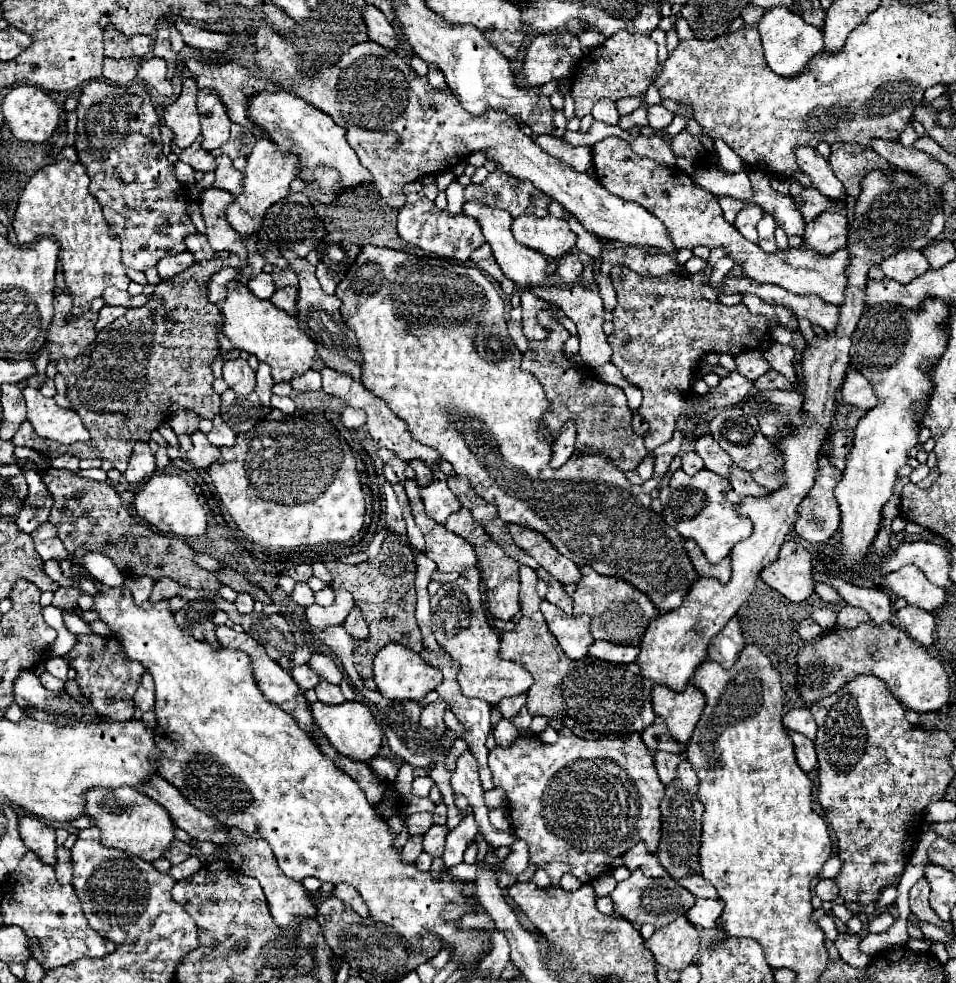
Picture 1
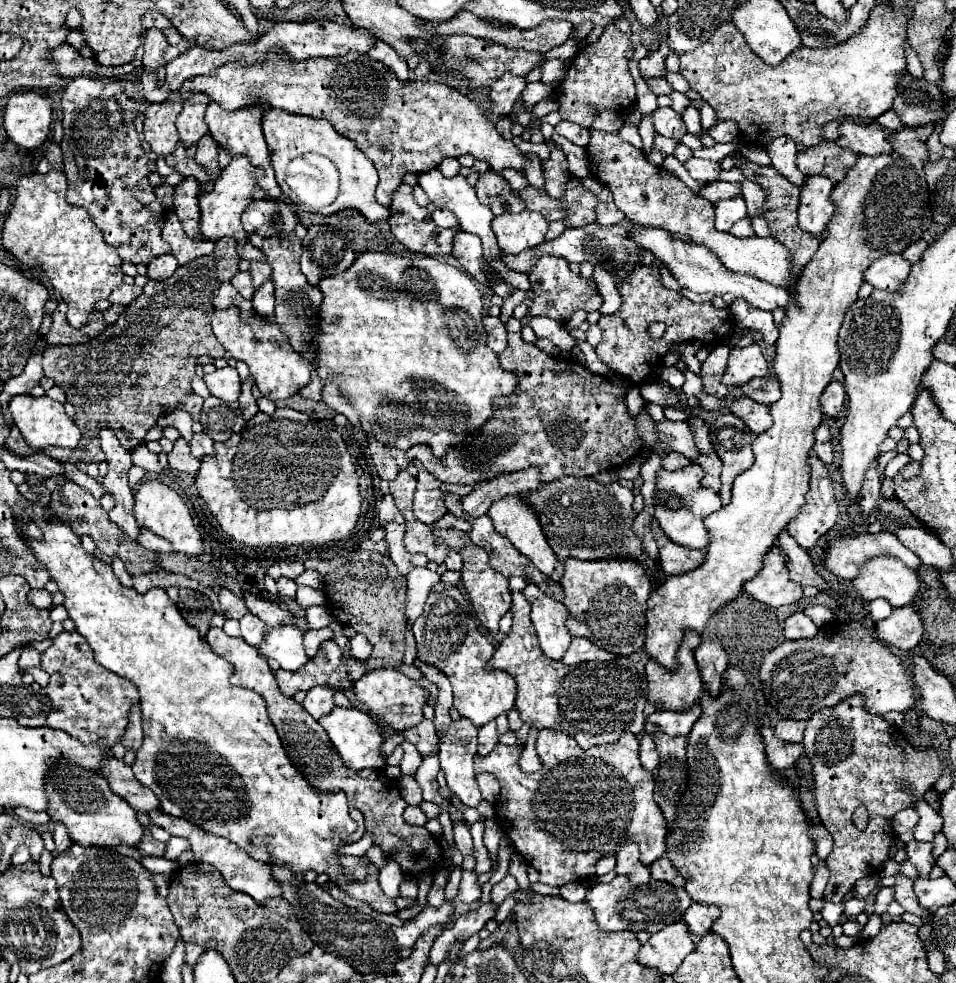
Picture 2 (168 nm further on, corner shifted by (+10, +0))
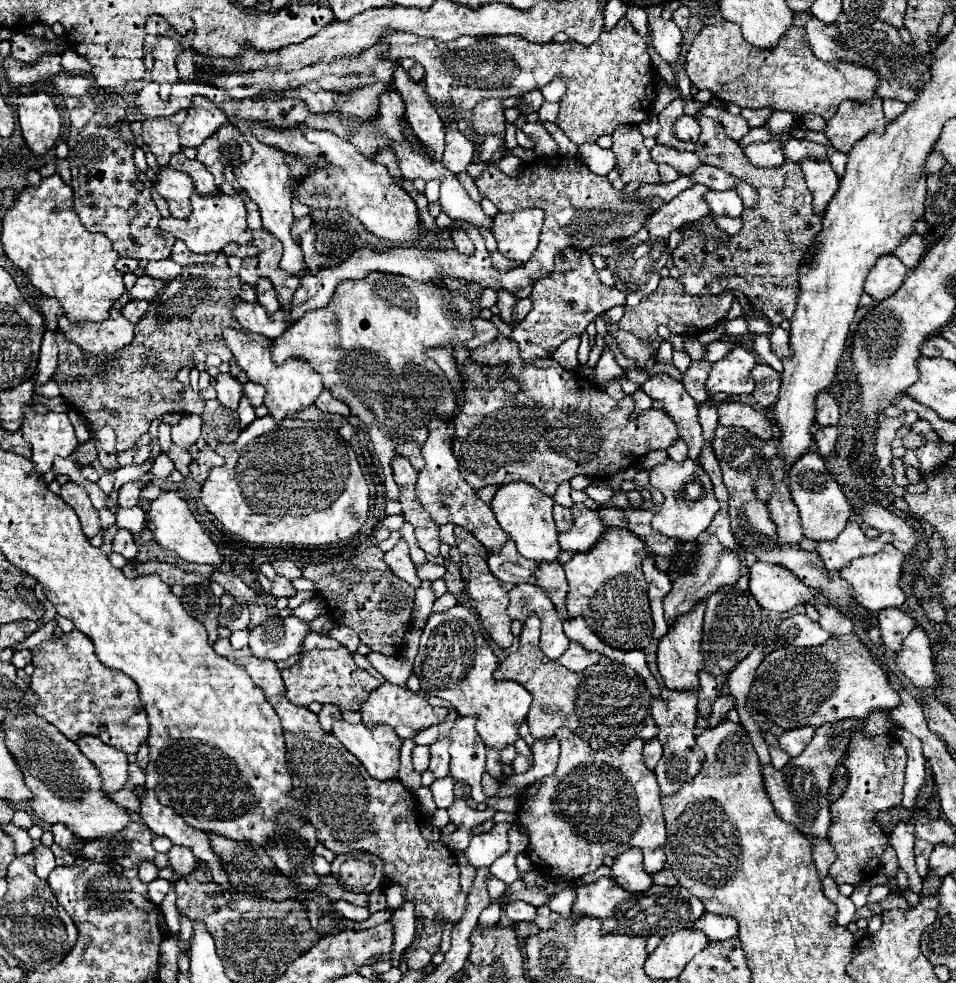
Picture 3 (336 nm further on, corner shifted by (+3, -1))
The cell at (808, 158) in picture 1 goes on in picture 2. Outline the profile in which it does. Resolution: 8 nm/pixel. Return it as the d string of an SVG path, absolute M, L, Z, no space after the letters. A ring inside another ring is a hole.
M778 137L778 139L774 139L774 141L766 147L766 153L768 153L768 157L770 157L772 167L774 167L780 175L784 175L790 183L794 183L794 185L798 185L798 187L804 185L804 179L806 179L806 177L796 169L796 153L798 153L798 149L796 149L796 143L794 143L792 139L788 139L788 137Z

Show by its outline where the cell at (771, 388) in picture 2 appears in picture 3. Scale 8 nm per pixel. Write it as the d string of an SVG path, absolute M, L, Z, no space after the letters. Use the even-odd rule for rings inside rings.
M757 364L753 370L753 380L755 380L755 392L753 392L755 400L759 402L759 406L771 408L777 400L777 394L779 394L781 374L775 372L767 364Z

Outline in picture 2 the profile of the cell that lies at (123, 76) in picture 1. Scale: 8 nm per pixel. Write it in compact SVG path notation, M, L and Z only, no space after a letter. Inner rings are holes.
M66 43L52 51L52 61L56 63L56 71L60 71L60 77L94 77L100 67L94 59L80 57L80 53Z

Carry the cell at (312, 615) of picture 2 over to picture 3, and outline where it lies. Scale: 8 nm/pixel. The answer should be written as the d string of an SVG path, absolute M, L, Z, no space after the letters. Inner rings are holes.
M295 616L289 618L267 618L261 626L251 630L249 648L257 658L265 660L287 660L301 652L301 644L309 634L309 622Z

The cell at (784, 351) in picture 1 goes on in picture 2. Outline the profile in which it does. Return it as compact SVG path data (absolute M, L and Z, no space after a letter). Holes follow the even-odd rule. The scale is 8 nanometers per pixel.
M752 343L748 347L734 347L728 357L728 367L724 371L724 383L742 387L754 377L768 377L768 361L762 349Z

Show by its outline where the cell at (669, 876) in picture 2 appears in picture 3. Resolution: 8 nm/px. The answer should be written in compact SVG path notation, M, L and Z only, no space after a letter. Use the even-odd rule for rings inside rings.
M663 868L659 870L655 876L653 876L653 882L655 884L663 884L663 886L677 886L677 880L673 876L673 872L669 868Z

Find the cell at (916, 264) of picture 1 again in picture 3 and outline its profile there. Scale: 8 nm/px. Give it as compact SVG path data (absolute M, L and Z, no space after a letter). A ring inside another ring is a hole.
M879 256L877 264L869 270L869 276L865 280L865 292L871 294L877 302L881 302L899 290L905 276L907 268L897 256Z

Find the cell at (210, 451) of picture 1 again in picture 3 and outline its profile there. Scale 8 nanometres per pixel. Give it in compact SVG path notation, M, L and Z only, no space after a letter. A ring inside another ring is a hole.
M171 446L171 450L167 452L167 456L173 460L175 468L177 468L183 476L189 476L189 474L191 474L189 464L191 464L193 458L191 458L189 450L183 450L183 448L179 448L179 446Z

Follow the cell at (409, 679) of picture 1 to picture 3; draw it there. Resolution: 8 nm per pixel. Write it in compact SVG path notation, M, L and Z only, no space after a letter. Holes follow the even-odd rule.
M383 682L379 688L375 688L369 698L361 706L361 720L367 726L387 724L391 726L399 738L413 738L419 730L425 730L433 724L439 724L449 714L449 708L445 706L431 706L425 696L419 696L417 692L411 692L407 686L397 686L391 682Z

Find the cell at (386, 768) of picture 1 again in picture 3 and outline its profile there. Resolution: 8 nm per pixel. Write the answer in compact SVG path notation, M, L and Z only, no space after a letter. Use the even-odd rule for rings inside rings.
M459 716L455 720L445 720L441 724L435 724L433 728L417 732L415 738L413 738L413 742L415 744L431 744L431 742L441 740L441 738L449 738L451 740L451 748L449 748L449 752L451 752L451 766L449 766L451 776L457 782L469 784L473 788L471 798L477 804L485 804L487 796L481 790L481 776L485 772L485 744L483 744L483 740L479 740L479 734L475 732L475 718L473 716Z

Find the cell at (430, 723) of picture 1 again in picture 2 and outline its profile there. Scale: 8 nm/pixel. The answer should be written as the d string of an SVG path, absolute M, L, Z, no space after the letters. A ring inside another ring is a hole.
M424 719L420 725L416 725L412 729L406 729L404 731L404 737L410 743L416 745L416 749L420 751L422 757L436 753L436 749L438 749L438 735L436 735L434 723L428 721L428 719Z

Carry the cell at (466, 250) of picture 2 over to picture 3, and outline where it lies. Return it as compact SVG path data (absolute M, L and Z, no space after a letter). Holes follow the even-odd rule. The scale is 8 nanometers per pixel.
M453 228L451 230L451 238L453 238L453 244L455 244L455 250L465 254L465 256L471 256L475 252L475 246L473 242L469 240L469 236L461 230L461 228Z

